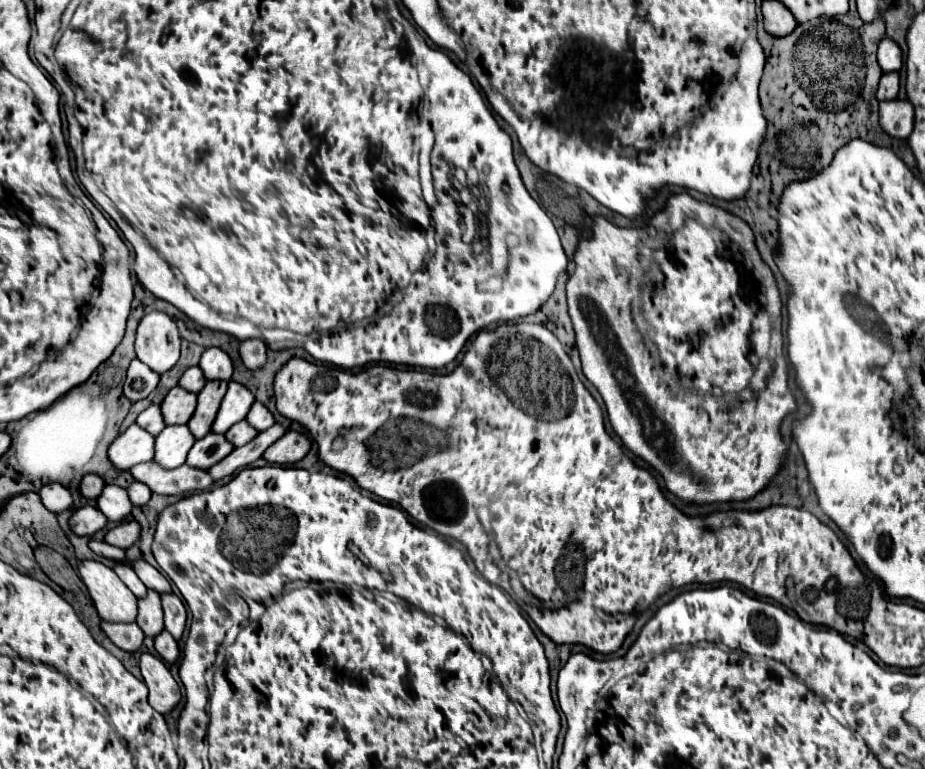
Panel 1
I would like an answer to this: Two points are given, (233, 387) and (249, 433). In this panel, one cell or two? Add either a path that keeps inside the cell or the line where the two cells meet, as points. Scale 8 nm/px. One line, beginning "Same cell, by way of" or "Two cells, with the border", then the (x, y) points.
Two cells, with the border (225, 435), (228, 432), (228, 429), (232, 427), (232, 425), (236, 425), (236, 423), (245, 420)

